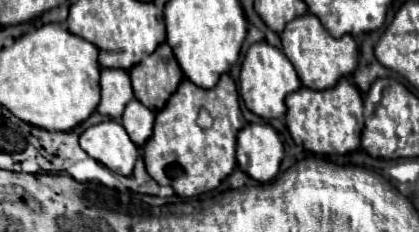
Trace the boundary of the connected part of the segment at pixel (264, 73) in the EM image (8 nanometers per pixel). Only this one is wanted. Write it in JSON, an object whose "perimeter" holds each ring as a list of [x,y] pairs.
{"perimeter":[[[266,41],[254,43],[242,63],[242,73],[240,73],[240,95],[246,103],[246,107],[262,117],[262,119],[276,119],[282,117],[286,113],[286,105],[284,99],[288,93],[298,91],[300,89],[300,79],[294,71],[294,65],[286,59],[286,55],[282,55],[280,49],[268,45]]]}

